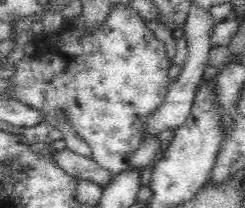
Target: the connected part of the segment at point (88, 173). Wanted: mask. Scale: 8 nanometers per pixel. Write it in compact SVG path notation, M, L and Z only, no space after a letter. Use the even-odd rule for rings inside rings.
M67 147L53 151L50 154L50 160L67 174L77 179L91 179L103 187L108 185L113 176L113 173L99 166L93 159L79 156Z

